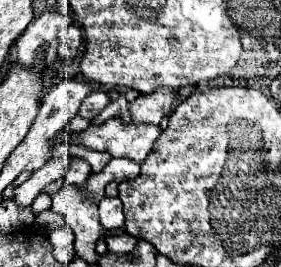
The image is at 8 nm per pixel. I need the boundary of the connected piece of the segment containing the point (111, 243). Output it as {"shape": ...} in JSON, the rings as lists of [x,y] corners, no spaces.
{"shape":[[[120,233],[120,235],[108,235],[106,239],[106,245],[110,251],[132,251],[136,247],[136,239],[128,233]]]}

